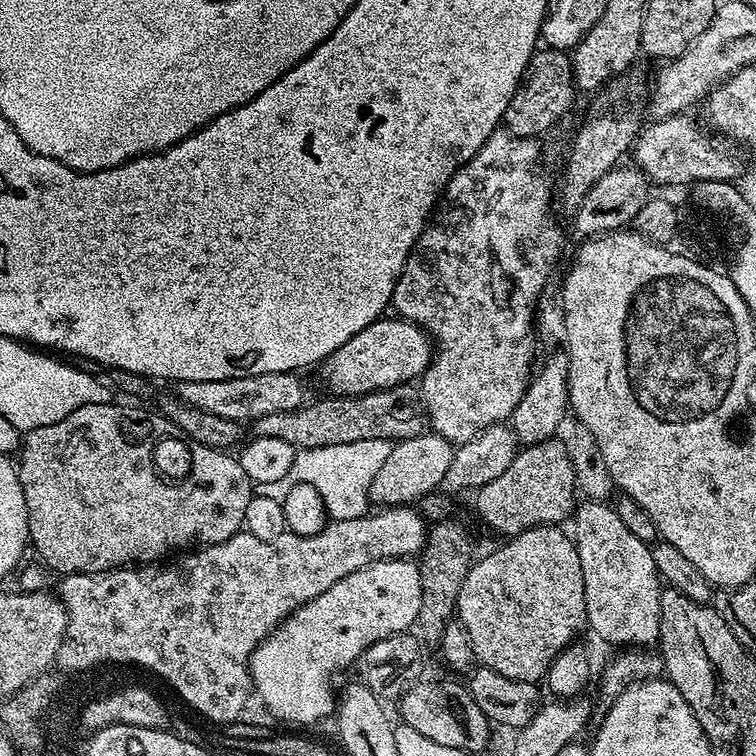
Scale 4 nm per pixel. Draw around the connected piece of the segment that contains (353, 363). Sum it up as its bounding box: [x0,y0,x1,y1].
[318,318,434,396]

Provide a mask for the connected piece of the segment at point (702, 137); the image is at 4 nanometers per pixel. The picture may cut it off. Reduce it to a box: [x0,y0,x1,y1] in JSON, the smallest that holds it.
[635,114,744,186]

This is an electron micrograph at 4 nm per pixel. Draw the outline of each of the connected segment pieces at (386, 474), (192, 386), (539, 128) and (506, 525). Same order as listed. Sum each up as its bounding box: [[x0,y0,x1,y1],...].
[[368,432,454,508],[174,372,309,422],[503,47,578,137],[475,438,578,538]]

